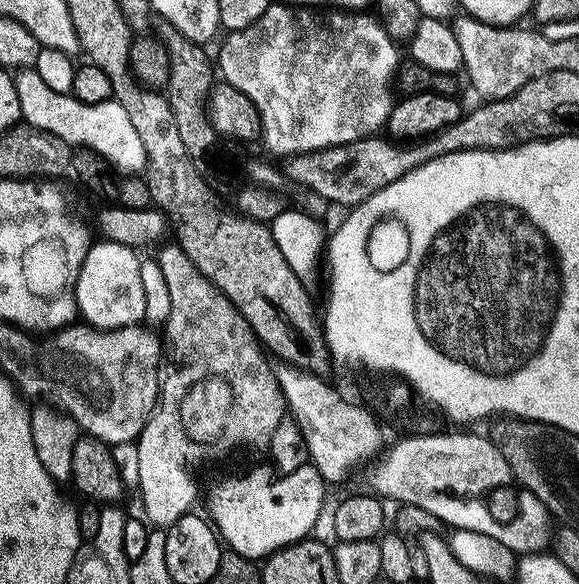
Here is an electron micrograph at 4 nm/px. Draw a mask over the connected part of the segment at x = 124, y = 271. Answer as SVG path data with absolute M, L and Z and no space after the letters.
M105 239L94 244L90 249L87 259L81 268L81 274L77 280L77 307L80 316L92 328L98 331L112 331L115 329L131 329L140 326L146 320L145 292L143 291L143 275L141 274L142 258L132 249L132 244L122 243L117 239Z

